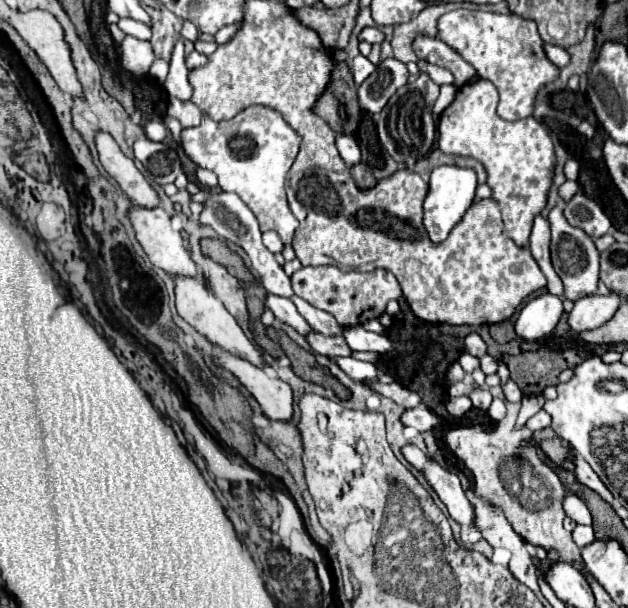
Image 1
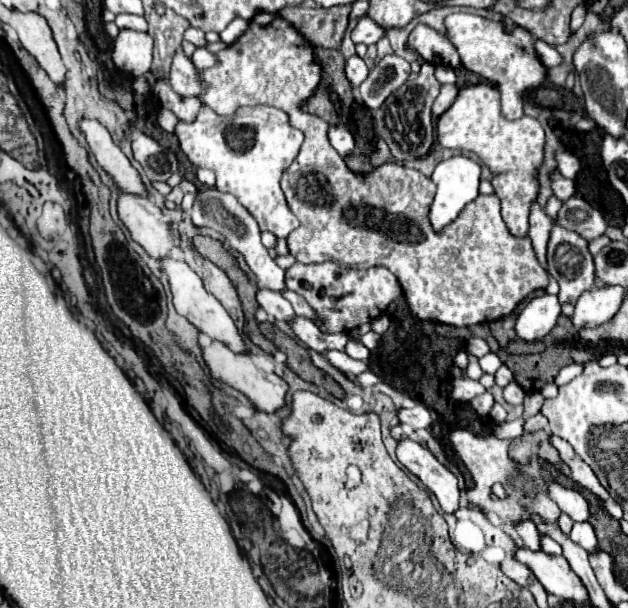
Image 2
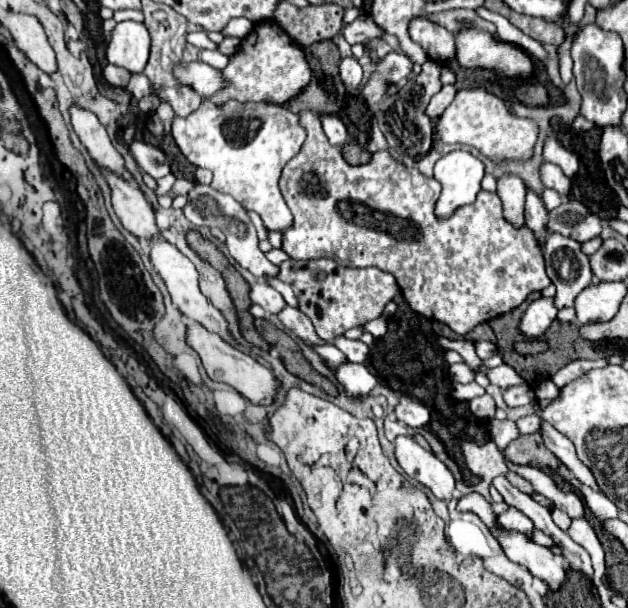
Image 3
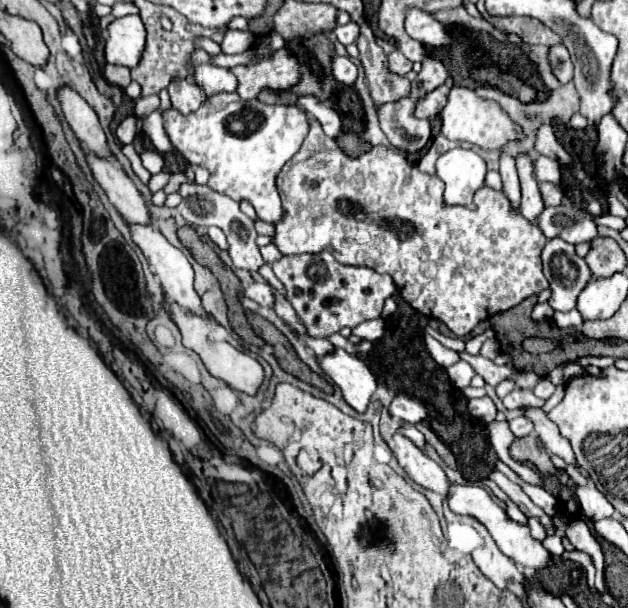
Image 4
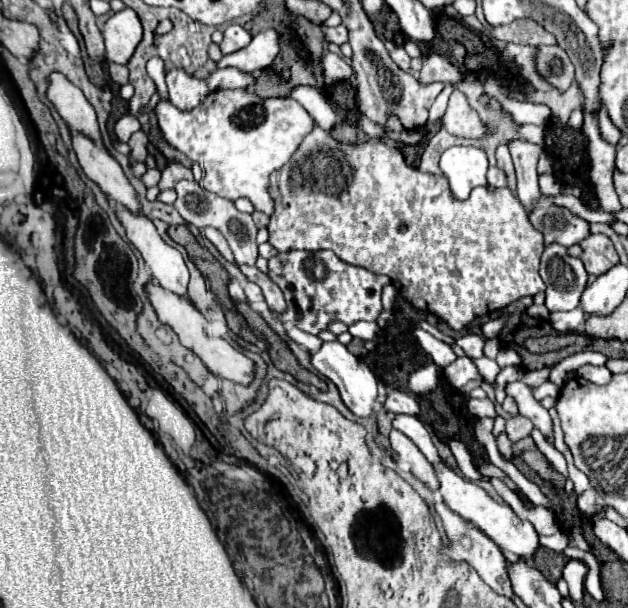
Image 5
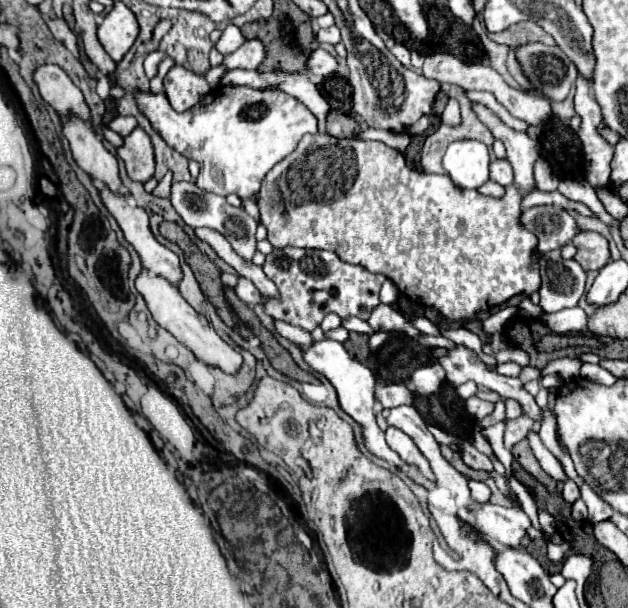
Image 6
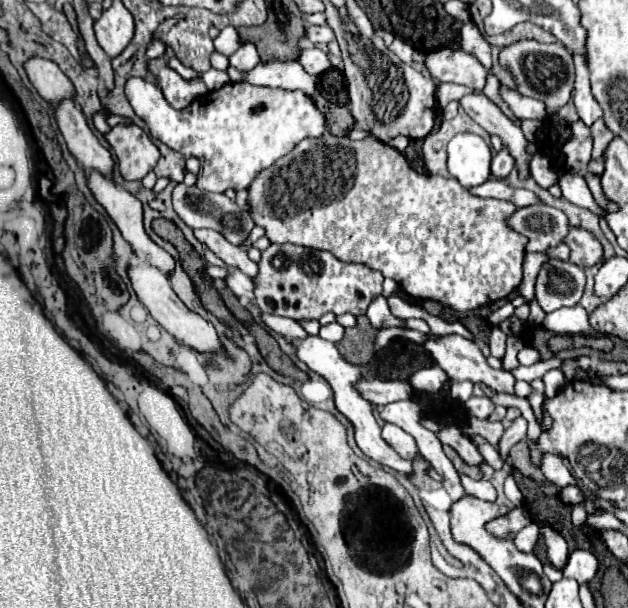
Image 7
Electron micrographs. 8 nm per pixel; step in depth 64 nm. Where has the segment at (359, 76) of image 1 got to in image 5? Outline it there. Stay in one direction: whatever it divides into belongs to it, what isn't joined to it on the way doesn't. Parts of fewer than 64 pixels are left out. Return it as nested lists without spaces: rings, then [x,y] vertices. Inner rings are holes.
[[[326,54],[322,58],[322,66],[324,66],[324,74],[326,74],[326,82],[342,82],[342,80],[350,80],[352,78],[352,66],[338,54]]]

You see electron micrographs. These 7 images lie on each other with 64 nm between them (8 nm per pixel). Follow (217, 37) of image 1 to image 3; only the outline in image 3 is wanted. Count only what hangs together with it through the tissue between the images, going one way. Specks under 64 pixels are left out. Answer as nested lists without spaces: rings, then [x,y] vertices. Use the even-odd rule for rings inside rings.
[[[232,18],[228,26],[222,30],[222,34],[232,36],[232,38],[244,38],[252,30],[252,26],[254,24],[248,18]]]

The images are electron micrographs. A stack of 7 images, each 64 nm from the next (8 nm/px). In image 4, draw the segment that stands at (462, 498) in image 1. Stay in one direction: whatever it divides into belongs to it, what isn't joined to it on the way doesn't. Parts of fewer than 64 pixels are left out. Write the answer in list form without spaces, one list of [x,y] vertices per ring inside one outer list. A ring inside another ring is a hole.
[[[394,434],[394,456],[398,458],[398,464],[404,468],[404,472],[420,486],[448,496],[450,480],[442,466],[436,460],[430,460],[412,440],[408,440],[404,434]]]

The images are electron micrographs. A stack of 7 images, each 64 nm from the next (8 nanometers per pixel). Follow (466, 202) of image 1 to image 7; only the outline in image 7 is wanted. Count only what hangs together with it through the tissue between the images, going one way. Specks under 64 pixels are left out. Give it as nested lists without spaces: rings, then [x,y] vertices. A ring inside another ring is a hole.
[[[458,134],[448,144],[448,172],[466,188],[488,180],[490,160],[490,146],[476,134]]]

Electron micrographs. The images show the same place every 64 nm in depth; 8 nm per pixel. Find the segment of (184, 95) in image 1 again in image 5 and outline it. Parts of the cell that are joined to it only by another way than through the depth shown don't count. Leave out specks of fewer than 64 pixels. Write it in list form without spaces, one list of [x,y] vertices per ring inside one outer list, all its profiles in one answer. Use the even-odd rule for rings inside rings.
[[[214,68],[206,76],[206,84],[208,84],[210,92],[222,90],[222,88],[244,88],[252,82],[254,82],[254,76],[244,70],[238,70],[238,68]]]

